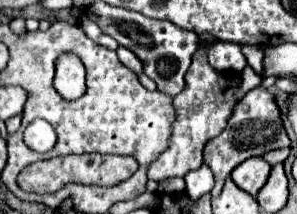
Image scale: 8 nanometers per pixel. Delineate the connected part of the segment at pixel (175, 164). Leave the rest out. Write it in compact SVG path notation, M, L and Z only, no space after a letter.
M200 34L202 48L192 56L192 64L186 74L186 86L184 90L174 98L176 108L176 122L172 126L172 138L170 148L164 150L158 160L148 168L148 178L162 182L174 176L186 176L190 170L196 170L202 166L202 150L208 140L216 138L228 124L234 106L236 106L236 92L242 84L240 74L228 74L226 76L226 90L224 90L224 72L212 68L206 58L206 48L214 42L218 42L212 34Z

